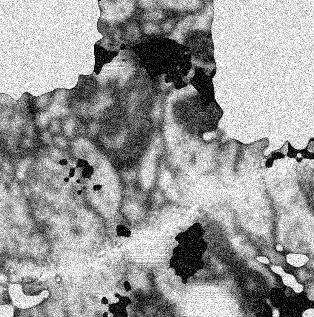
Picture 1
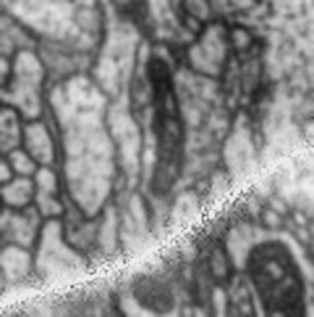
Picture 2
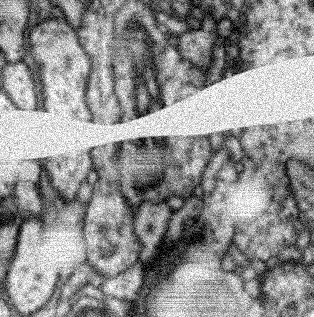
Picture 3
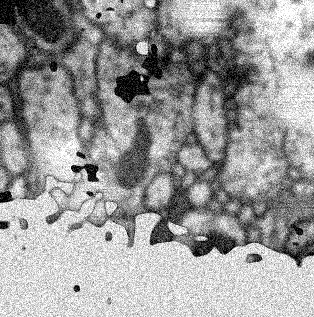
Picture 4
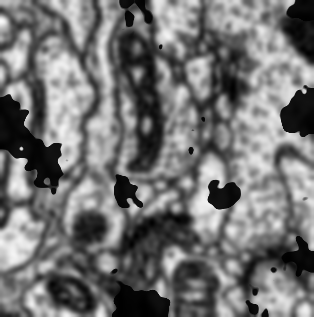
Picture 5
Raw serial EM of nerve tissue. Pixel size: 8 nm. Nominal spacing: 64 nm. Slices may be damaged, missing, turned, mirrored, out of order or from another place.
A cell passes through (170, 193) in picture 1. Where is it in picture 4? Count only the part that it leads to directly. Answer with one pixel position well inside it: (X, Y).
(159, 195)

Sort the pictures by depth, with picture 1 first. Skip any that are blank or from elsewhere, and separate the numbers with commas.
1, 5, 3, 2, 4

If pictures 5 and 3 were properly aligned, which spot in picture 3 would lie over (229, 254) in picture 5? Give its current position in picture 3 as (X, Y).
(244, 270)

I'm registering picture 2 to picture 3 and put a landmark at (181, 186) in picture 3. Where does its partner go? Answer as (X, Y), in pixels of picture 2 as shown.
(205, 166)

